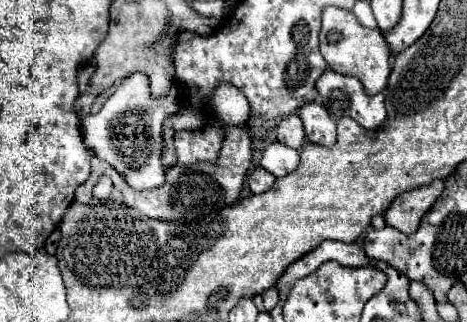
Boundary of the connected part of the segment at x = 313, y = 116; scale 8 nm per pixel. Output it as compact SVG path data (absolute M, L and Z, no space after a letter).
M316 101L300 107L300 119L306 129L308 141L316 145L334 145L336 143L336 121L330 113Z

